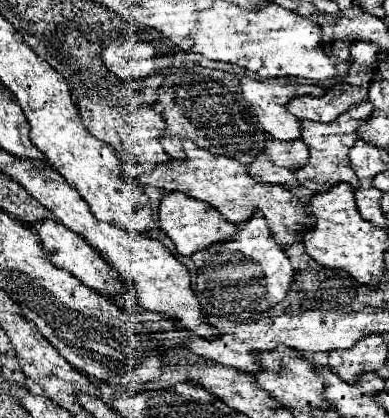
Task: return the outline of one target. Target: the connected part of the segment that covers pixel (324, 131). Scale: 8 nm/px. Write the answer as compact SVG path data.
M368 100L350 106L350 110L346 110L344 114L340 114L336 120L332 122L310 122L310 120L302 120L300 132L302 132L302 140L310 150L310 156L306 160L306 164L302 168L294 170L294 176L298 180L300 186L306 186L312 192L326 192L332 184L336 182L348 182L348 184L358 184L358 178L354 176L354 170L350 168L350 160L348 160L348 148L350 144L354 144L354 140L358 140L356 136L356 126L358 120L366 120L366 116L372 112L372 104Z

